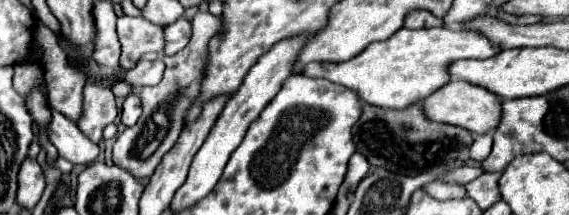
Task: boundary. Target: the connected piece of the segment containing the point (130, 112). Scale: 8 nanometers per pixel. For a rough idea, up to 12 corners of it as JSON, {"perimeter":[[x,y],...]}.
{"perimeter":[[130,92],[122,106],[122,124],[134,126],[142,114],[140,96]]}

